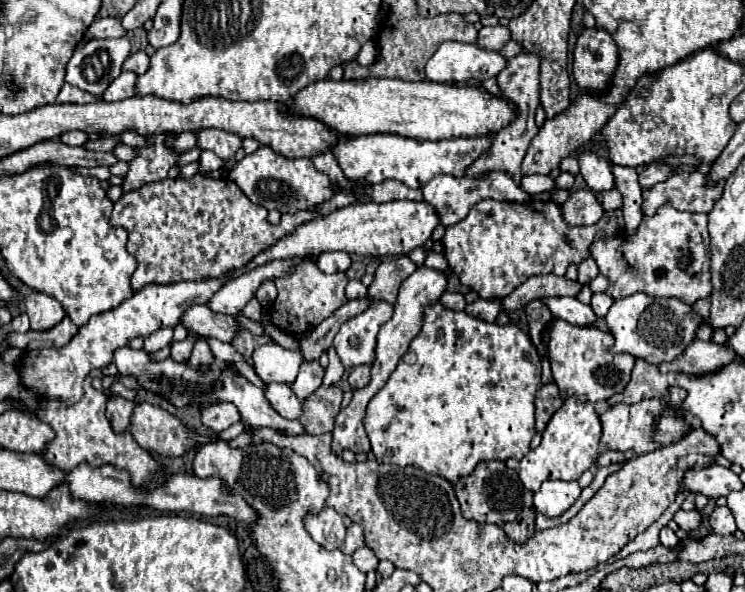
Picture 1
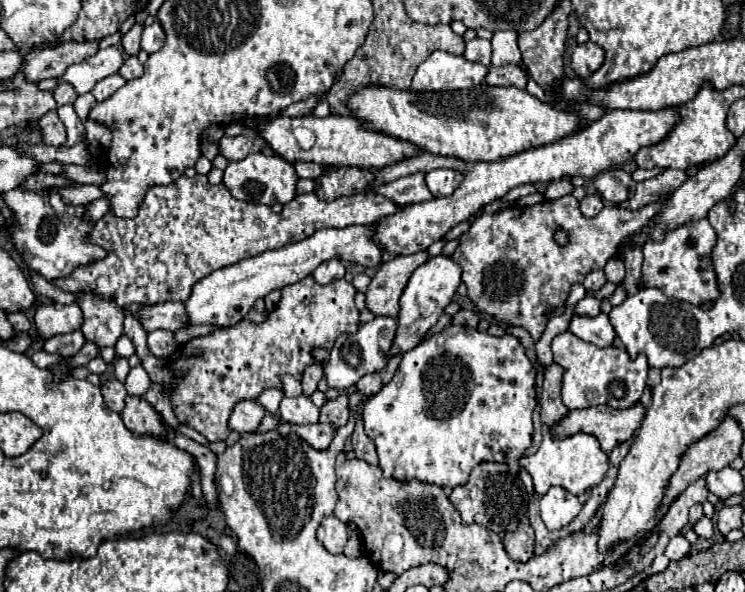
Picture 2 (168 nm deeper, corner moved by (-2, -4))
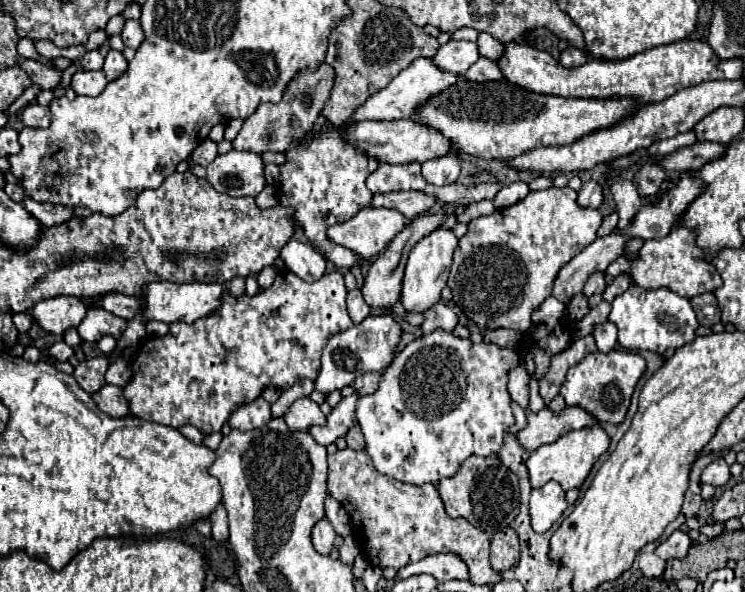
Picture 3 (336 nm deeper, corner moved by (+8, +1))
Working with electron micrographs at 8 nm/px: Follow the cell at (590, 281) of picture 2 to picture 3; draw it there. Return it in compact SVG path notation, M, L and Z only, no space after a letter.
M593 273L589 279L587 279L587 283L585 283L585 287L583 287L583 293L587 295L587 297L591 297L593 293L603 293L605 291L605 275L603 273Z

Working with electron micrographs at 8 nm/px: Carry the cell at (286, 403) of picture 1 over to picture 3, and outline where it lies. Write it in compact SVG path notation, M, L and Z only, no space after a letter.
M309 397L297 399L287 409L283 419L289 429L299 429L299 431L307 431L313 423L325 423L325 415L321 413L319 405L315 401L311 401Z

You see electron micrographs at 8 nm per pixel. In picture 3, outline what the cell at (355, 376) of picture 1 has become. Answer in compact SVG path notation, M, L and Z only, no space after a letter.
M371 371L371 373L359 375L359 377L355 379L353 387L355 387L355 391L357 391L359 395L367 395L369 391L375 391L375 389L377 389L379 379L381 379L381 373L379 373L379 371Z

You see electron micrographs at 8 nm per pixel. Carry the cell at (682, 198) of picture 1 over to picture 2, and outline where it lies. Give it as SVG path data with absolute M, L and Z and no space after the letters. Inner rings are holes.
M563 196L557 200L545 200L535 206L527 208L505 208L495 214L479 214L471 228L459 238L461 244L457 252L453 254L453 260L463 268L463 284L467 286L467 296L475 304L475 308L497 322L509 324L509 326L523 326L531 338L537 342L547 326L547 314L559 306L565 304L569 290L573 284L583 282L583 278L593 272L601 270L611 256L615 256L617 246L623 242L623 238L639 232L643 226L651 224L651 218L659 212L663 206L663 200L643 206L637 212L623 210L619 206L607 206L597 216L585 218L579 212L579 200L575 196ZM563 230L567 232L569 244L559 246L555 242L555 232Z

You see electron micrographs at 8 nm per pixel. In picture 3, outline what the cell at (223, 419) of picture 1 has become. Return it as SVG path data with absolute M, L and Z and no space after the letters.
M259 397L251 403L241 403L233 409L233 413L229 415L229 425L233 429L239 429L239 431L249 431L249 429L257 429L257 427L263 427L271 415L269 415L269 403Z

